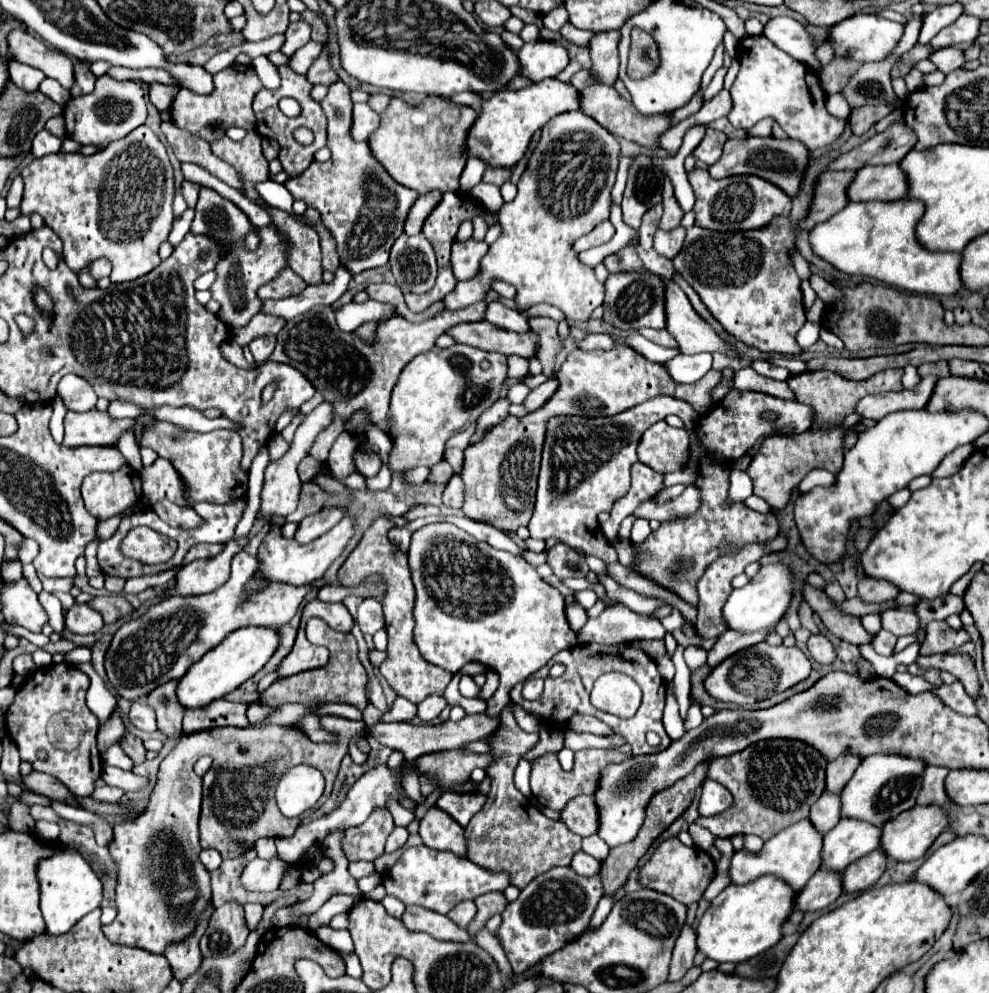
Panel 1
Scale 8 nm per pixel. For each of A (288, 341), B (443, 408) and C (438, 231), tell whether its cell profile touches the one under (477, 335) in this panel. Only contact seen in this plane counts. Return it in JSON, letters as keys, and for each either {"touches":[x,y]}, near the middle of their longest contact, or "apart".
{"A":{"touches":[463,322]},"B":{"touches":[481,349]},"C":"apart"}

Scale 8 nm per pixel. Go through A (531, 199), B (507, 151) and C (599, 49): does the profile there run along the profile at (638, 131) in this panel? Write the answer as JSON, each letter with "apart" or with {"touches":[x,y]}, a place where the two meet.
{"A":{"touches":[598,123]},"B":{"touches":[578,100]},"C":{"touches":[605,84]}}

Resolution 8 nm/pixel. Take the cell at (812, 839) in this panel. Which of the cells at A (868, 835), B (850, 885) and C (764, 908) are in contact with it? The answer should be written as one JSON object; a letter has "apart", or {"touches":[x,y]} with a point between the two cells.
{"A":{"touches":[820,852]},"B":"apart","C":{"touches":[762,876]}}

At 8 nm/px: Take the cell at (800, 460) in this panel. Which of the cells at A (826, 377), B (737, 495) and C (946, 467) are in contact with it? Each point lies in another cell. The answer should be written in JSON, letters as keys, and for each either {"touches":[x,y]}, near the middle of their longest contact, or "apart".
{"A":{"touches":[825,429]},"B":{"touches":[751,481]},"C":"apart"}

